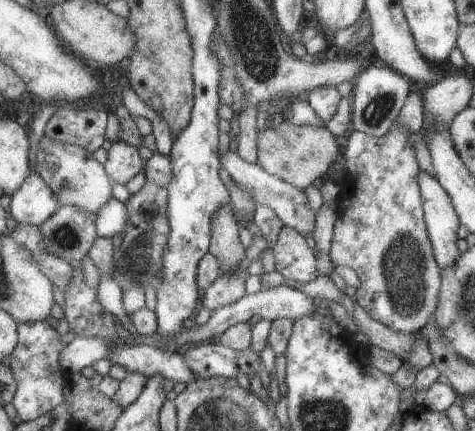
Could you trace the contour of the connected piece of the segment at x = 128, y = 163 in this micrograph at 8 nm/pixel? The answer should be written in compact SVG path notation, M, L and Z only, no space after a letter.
M122 140L112 143L103 165L115 184L125 184L130 178L143 171L145 163L136 146Z

